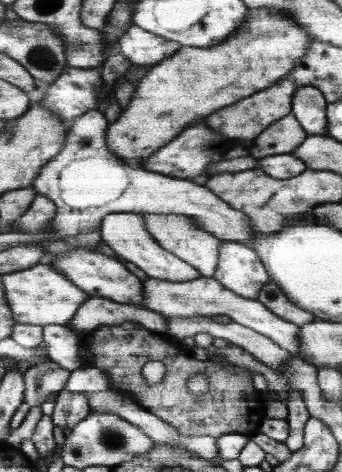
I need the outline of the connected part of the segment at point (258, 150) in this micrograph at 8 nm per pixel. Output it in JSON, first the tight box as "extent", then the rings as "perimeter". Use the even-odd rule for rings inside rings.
{"extent":[249,112,307,158],"perimeter":[[[290,112],[277,122],[271,124],[264,132],[261,132],[249,150],[253,158],[273,156],[273,154],[285,154],[291,152],[295,146],[299,146],[307,132],[301,128],[300,122]]]}

